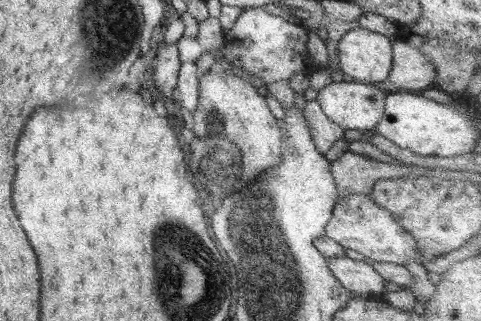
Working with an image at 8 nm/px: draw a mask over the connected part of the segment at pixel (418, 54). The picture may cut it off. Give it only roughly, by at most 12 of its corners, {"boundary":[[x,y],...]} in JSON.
{"boundary":[[394,40],[390,84],[401,91],[430,89],[430,57]]}

